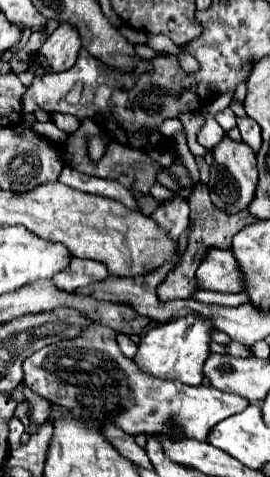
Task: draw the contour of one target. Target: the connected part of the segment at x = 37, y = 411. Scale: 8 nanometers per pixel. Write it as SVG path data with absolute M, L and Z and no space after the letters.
M21 384L27 402L31 404L31 416L29 416L29 428L27 434L35 434L37 426L41 426L43 422L49 422L49 414L51 414L51 402L47 402L43 396L35 394L31 388L27 388L25 384Z

